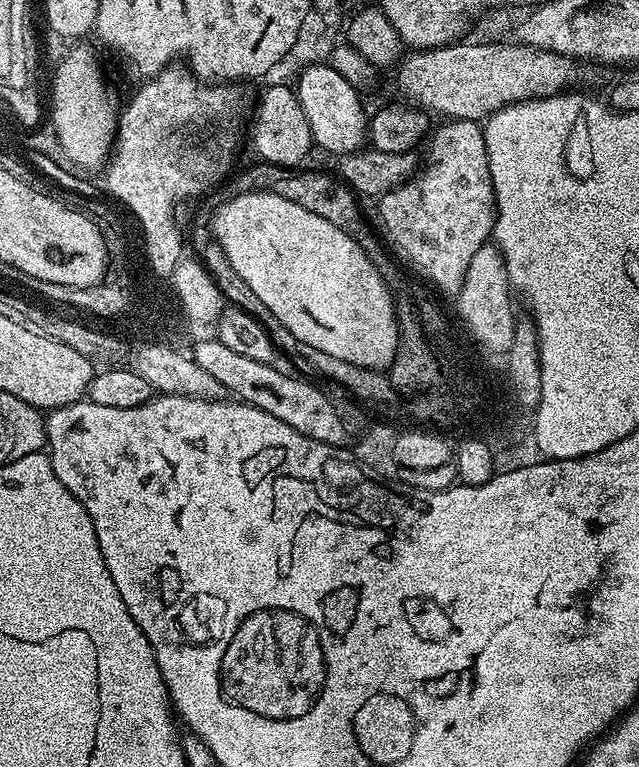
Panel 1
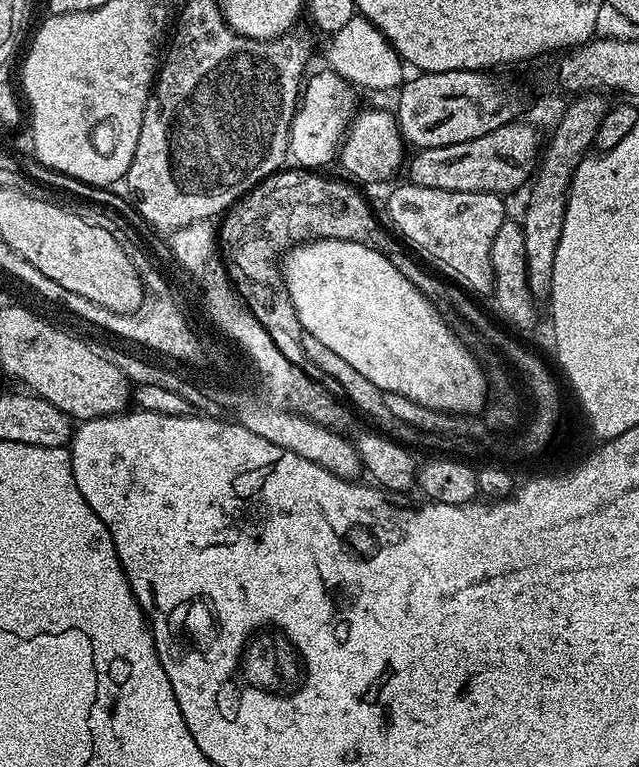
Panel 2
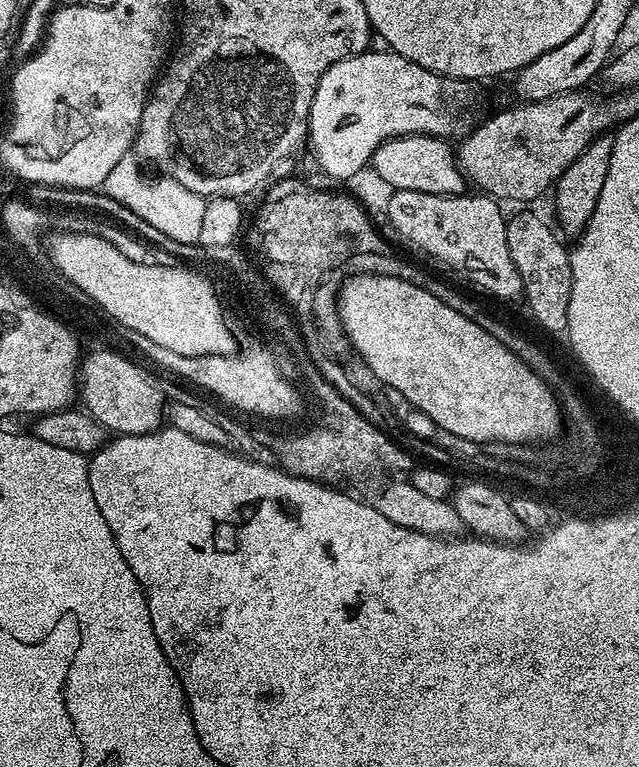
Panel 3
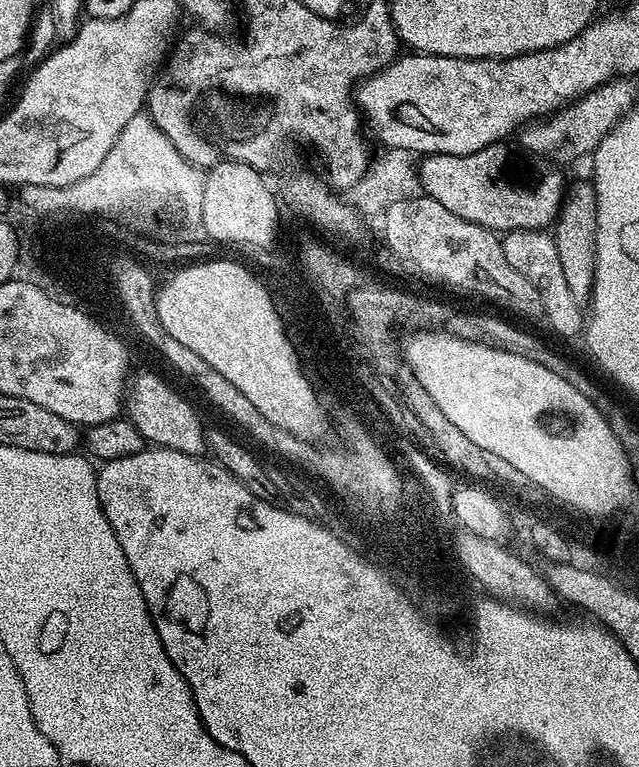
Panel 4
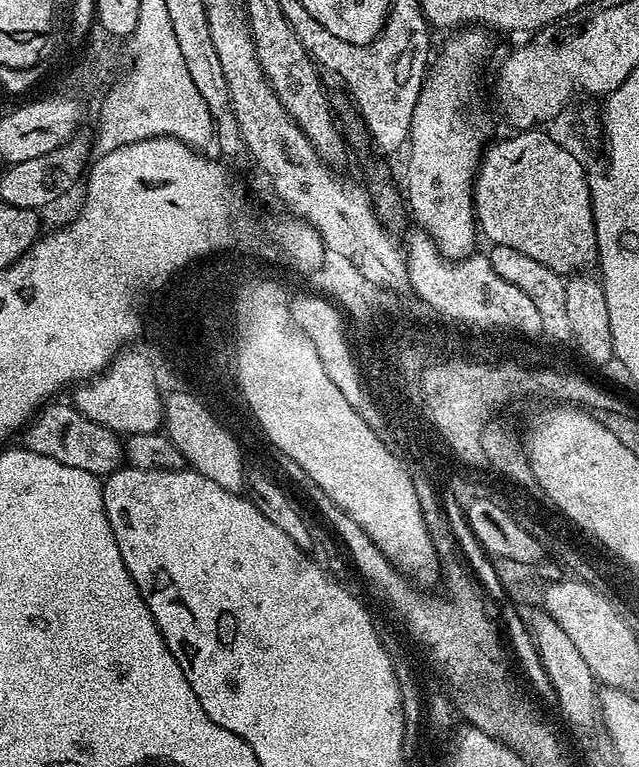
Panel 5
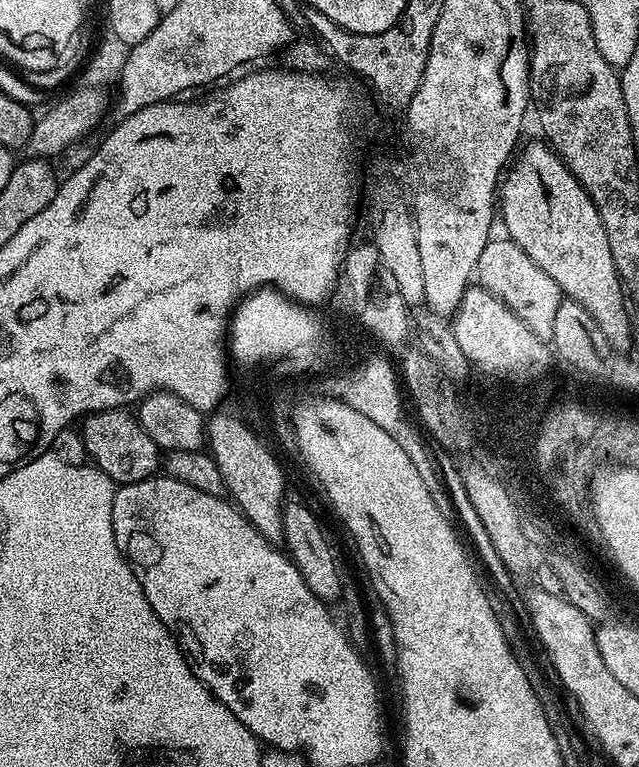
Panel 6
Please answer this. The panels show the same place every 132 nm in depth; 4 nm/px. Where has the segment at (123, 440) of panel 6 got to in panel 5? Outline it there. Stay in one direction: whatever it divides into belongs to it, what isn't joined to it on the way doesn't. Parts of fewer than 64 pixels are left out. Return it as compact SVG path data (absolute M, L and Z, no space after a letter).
M49 403L36 413L31 424L23 429L22 440L23 447L31 450L34 456L49 456L54 458L57 464L65 464L66 466L74 466L80 472L89 472L101 478L107 478L111 472L116 471L122 464L122 440L117 433L111 432L105 424L94 422L90 418L86 418L71 403L55 404Z

